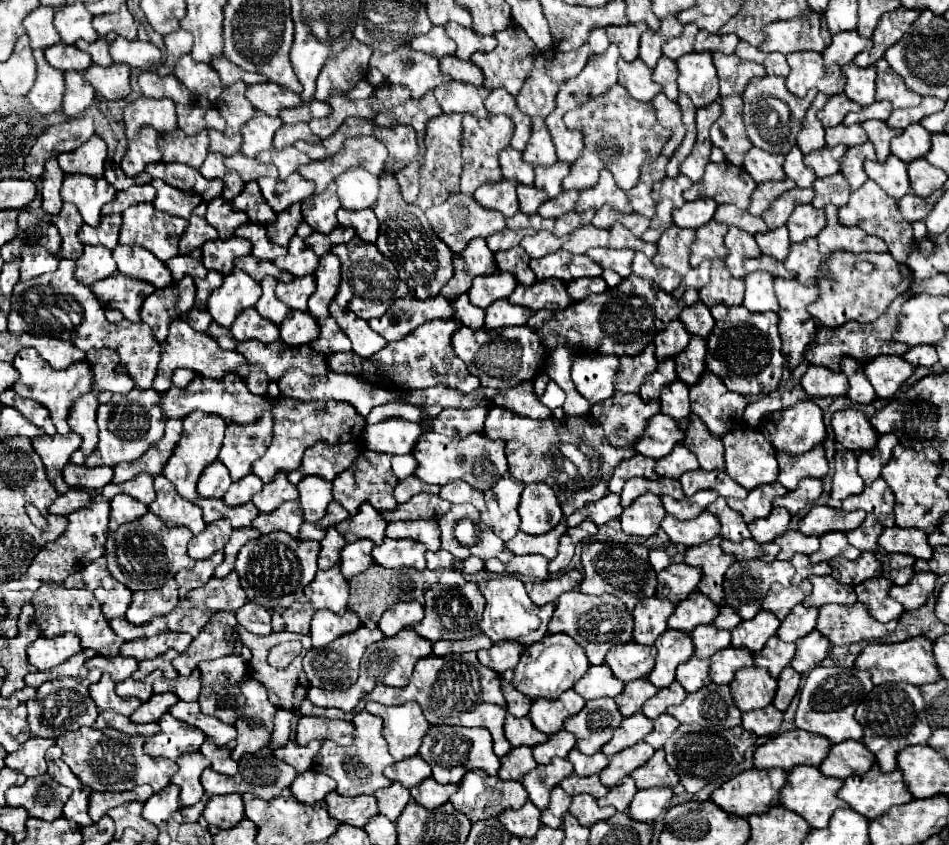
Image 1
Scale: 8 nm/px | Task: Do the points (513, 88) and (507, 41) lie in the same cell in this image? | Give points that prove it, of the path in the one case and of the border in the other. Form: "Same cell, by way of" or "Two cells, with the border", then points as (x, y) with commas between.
Same cell, by way of (510, 51)

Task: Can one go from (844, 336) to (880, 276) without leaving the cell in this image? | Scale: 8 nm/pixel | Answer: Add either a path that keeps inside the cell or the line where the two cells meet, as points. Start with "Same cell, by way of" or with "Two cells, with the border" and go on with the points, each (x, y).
Two cells, with the border (827, 327), (831, 329), (838, 329), (840, 326), (846, 325), (846, 322), (851, 321), (859, 322), (859, 325), (866, 325), (877, 321), (878, 318)

